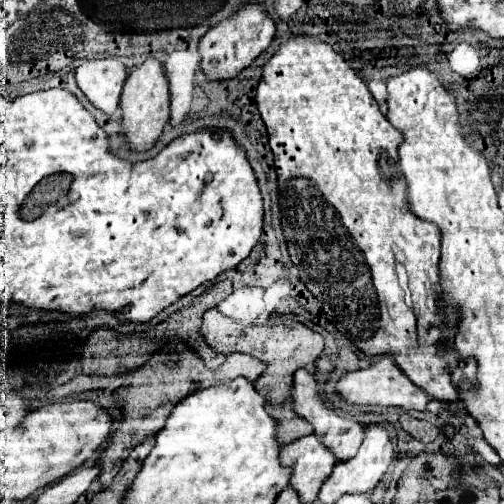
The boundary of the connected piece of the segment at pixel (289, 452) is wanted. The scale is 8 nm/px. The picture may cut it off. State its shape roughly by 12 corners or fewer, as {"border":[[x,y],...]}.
{"border":[[318,435],[280,449],[290,485],[310,503],[336,465]]}

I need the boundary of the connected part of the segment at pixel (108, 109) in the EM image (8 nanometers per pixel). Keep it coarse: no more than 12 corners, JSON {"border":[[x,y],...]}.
{"border":[[114,57],[76,69],[78,87],[106,115],[116,113],[126,67]]}

